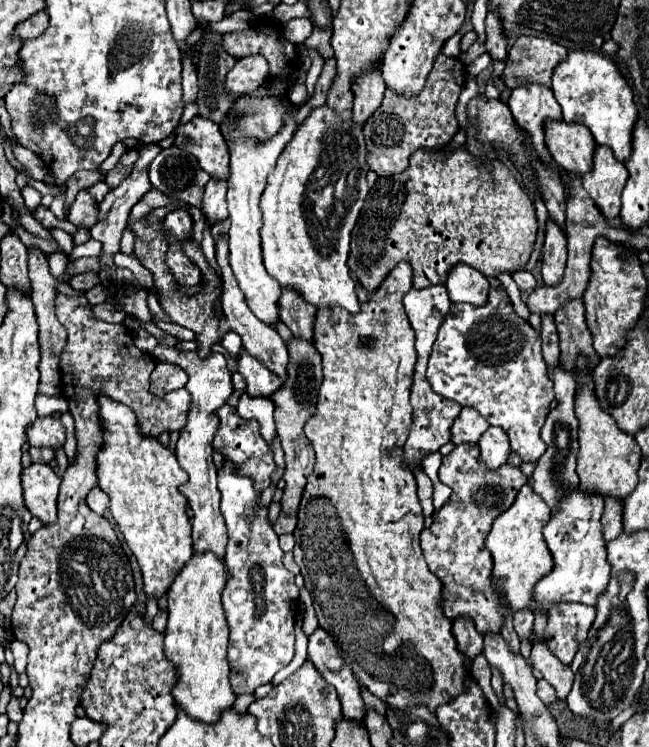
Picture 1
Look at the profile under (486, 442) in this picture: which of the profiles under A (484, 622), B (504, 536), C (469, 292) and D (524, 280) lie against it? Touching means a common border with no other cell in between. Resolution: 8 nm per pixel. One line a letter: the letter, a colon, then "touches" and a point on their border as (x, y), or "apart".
A: touches (485, 463)
B: apart
C: apart
D: apart

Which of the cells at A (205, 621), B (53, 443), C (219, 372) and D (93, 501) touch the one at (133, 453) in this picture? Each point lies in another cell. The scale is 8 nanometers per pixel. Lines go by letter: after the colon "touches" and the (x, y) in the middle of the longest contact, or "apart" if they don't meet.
A: touches (179, 572)
B: apart
C: touches (186, 498)
D: touches (105, 493)

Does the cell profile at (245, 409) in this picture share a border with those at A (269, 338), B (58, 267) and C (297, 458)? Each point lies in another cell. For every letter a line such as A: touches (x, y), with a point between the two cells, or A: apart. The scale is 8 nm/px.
A: apart
B: apart
C: touches (272, 414)

